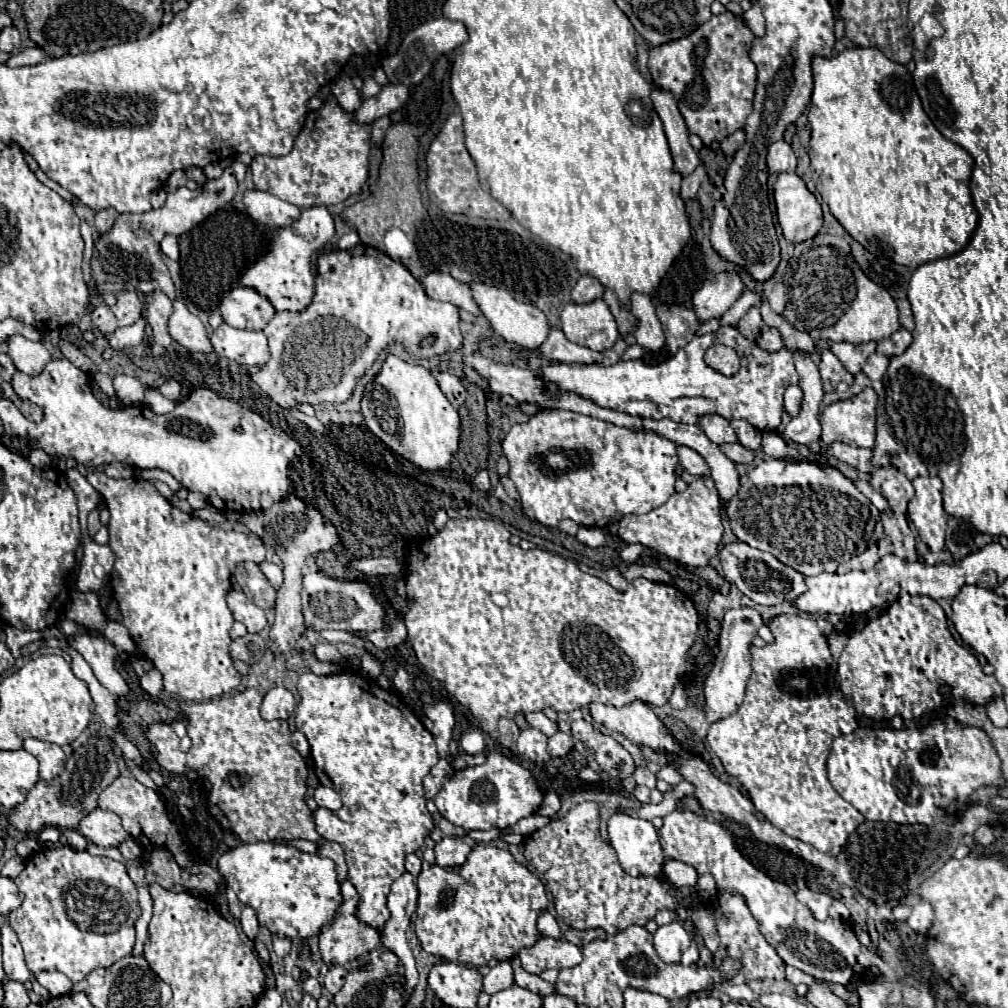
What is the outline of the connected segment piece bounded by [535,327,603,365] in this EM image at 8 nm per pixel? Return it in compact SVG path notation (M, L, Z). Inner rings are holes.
M553 327L549 339L535 351L537 355L543 355L551 361L559 361L559 363L581 363L581 365L591 365L591 363L599 363L603 361L603 355L597 351L591 351L587 347L575 345L571 341L567 341L567 337L563 335L561 329Z

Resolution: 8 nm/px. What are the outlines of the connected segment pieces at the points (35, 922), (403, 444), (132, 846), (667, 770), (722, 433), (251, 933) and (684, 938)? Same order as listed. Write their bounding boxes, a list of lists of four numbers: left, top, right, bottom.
[[9,845,141,983],[361,353,461,471],[119,837,141,859],[655,765,681,783],[699,415,737,445],[239,907,259,941],[653,921,691,963]]

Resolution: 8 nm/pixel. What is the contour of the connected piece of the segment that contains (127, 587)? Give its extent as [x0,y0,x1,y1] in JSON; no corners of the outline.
[87,471,265,701]

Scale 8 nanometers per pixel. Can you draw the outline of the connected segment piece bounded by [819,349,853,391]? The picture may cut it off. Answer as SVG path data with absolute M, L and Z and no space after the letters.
M829 349L821 351L819 367L821 367L821 381L823 381L825 391L835 391L841 381L849 385L853 383L853 375L845 371L845 367L839 363L839 359Z

